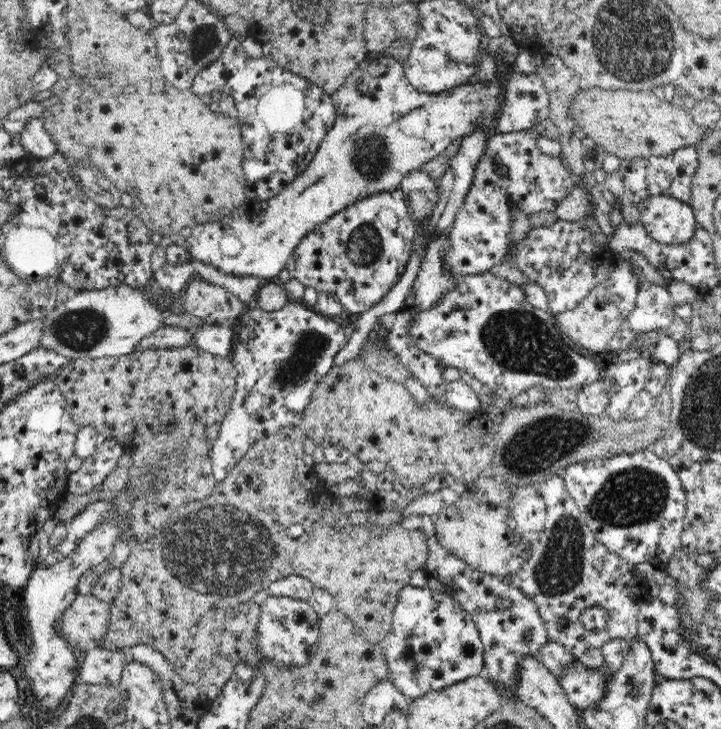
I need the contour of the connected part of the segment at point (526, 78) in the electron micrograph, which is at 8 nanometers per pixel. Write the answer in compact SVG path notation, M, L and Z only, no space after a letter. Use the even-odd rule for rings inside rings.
M512 73L506 80L502 102L496 120L497 133L532 130L549 118L549 94L536 73Z

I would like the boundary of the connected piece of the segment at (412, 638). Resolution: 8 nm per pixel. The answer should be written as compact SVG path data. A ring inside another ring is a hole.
M406 585L393 611L391 631L380 642L393 685L409 699L483 675L484 645L472 618L446 593Z

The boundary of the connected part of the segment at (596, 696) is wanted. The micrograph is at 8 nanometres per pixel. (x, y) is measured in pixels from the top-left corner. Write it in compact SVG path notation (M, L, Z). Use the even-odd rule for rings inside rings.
M578 660L566 667L558 679L570 704L576 710L583 711L598 706L598 702L606 694L609 682L606 678L606 666L592 669Z

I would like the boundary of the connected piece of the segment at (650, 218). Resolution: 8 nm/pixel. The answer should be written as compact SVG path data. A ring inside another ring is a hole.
M666 195L649 196L637 205L644 230L662 245L688 244L698 226L688 203Z

